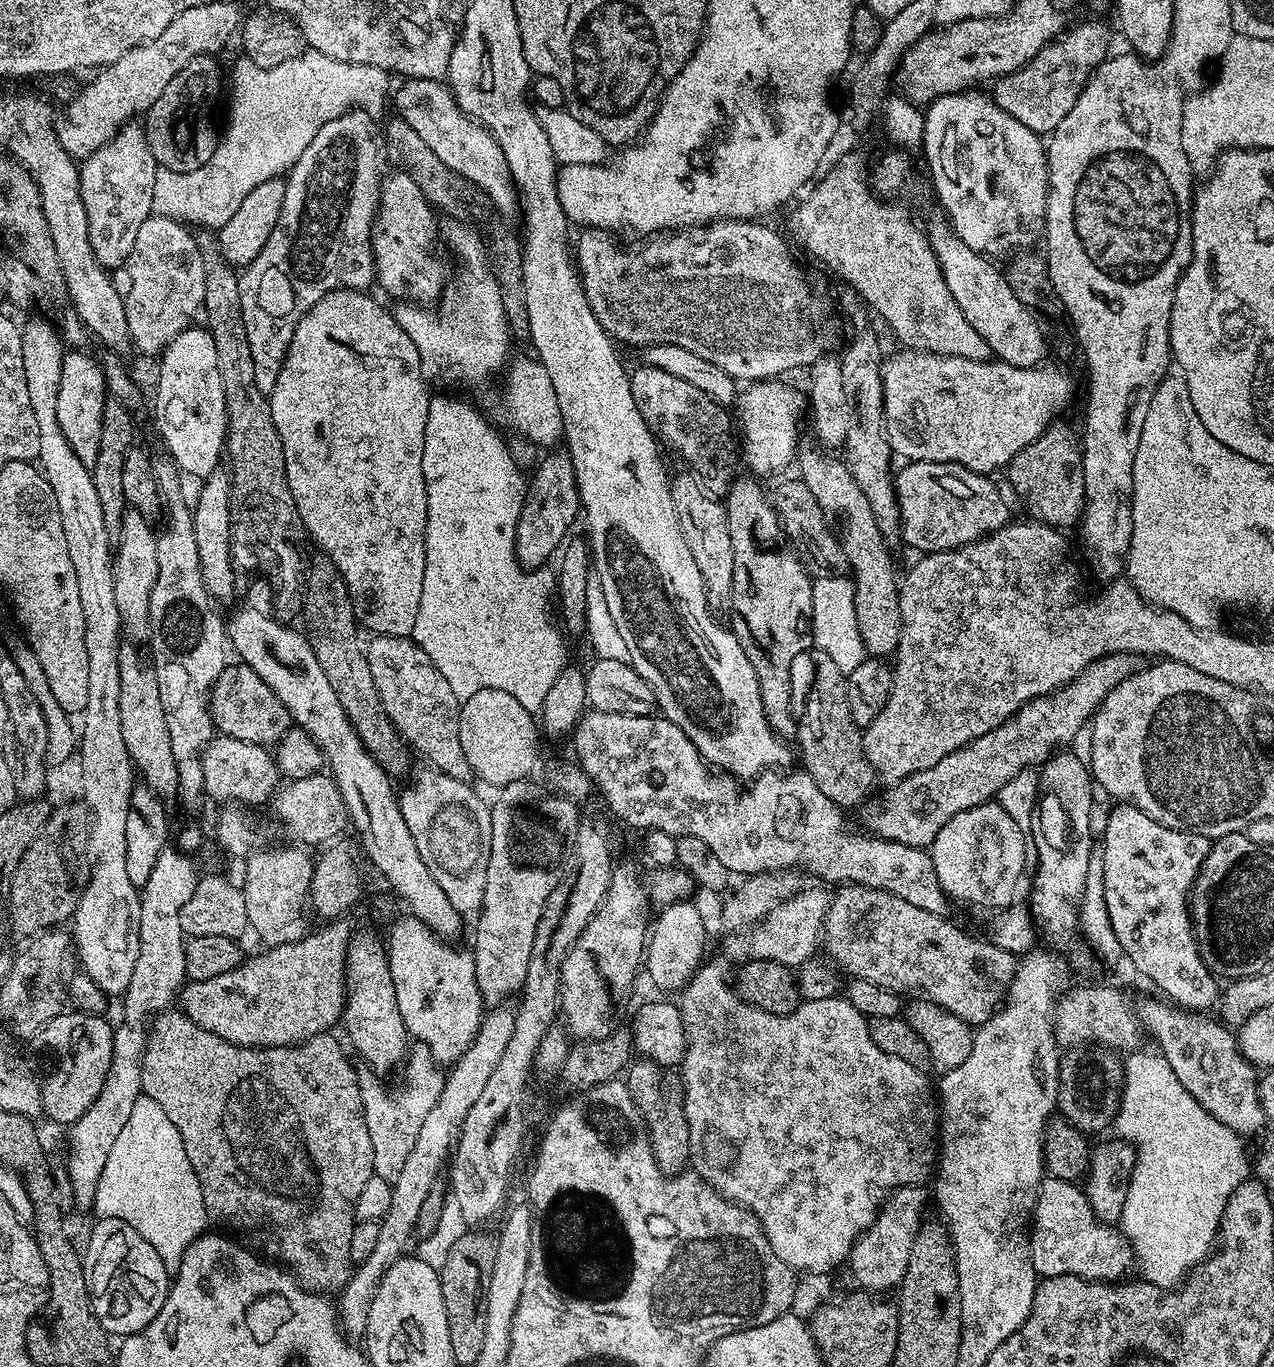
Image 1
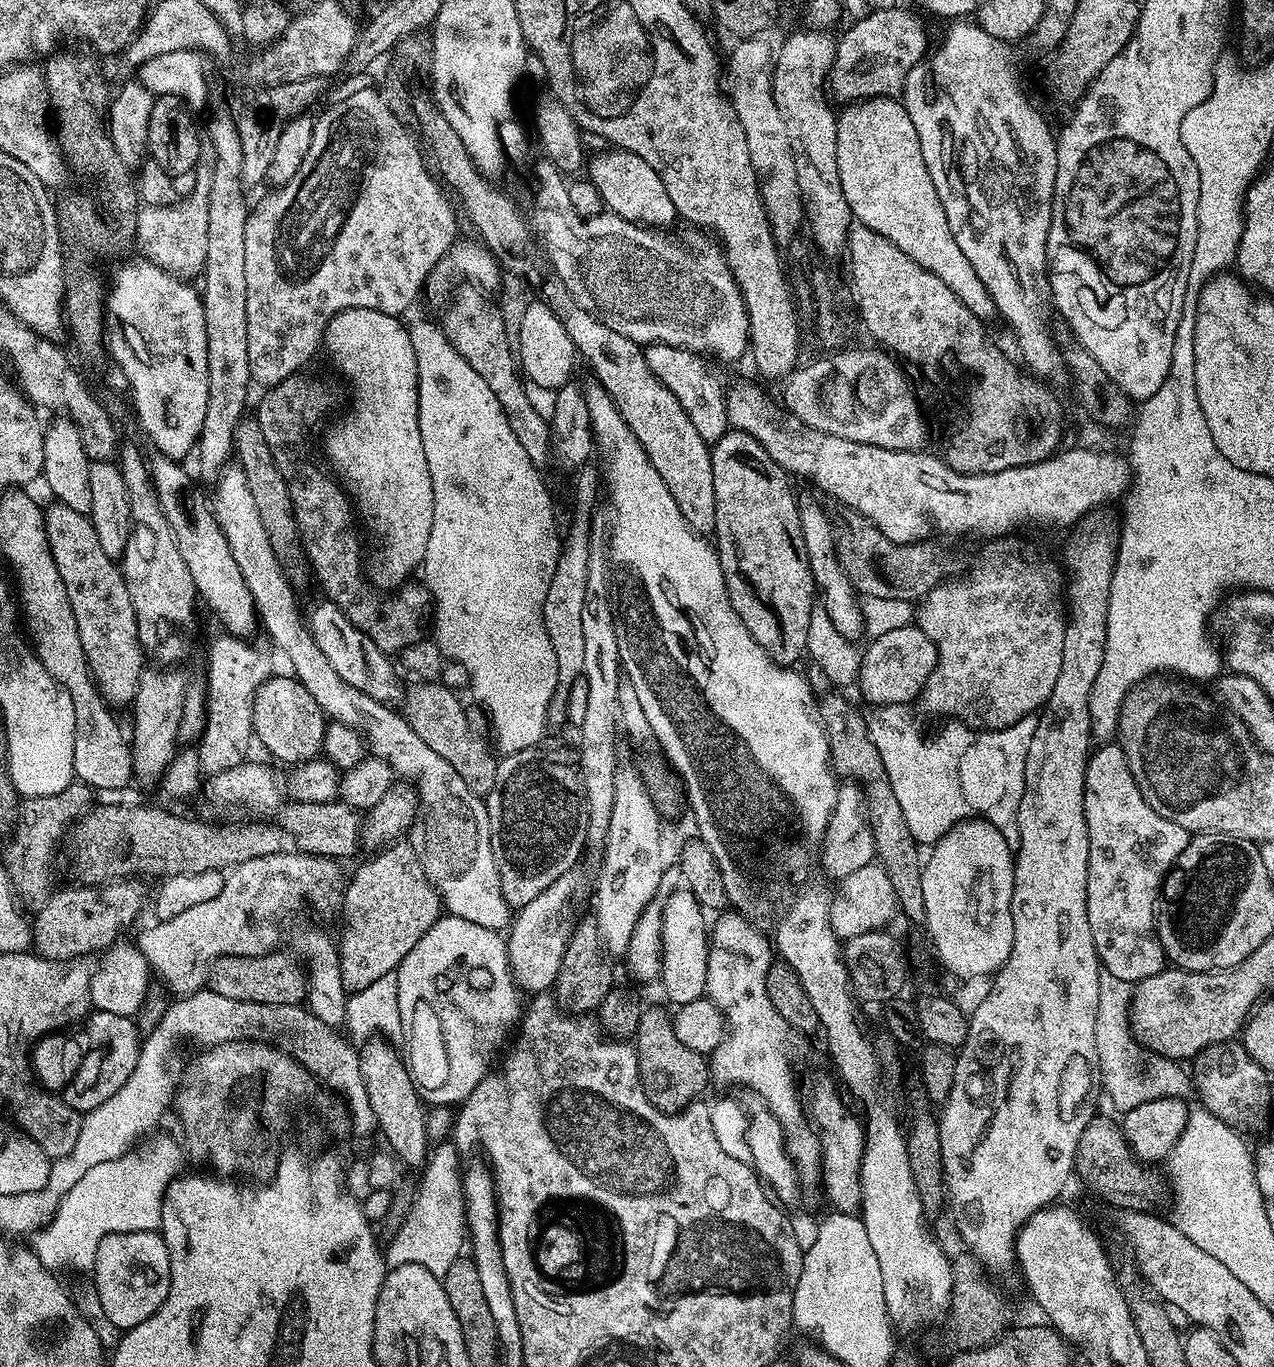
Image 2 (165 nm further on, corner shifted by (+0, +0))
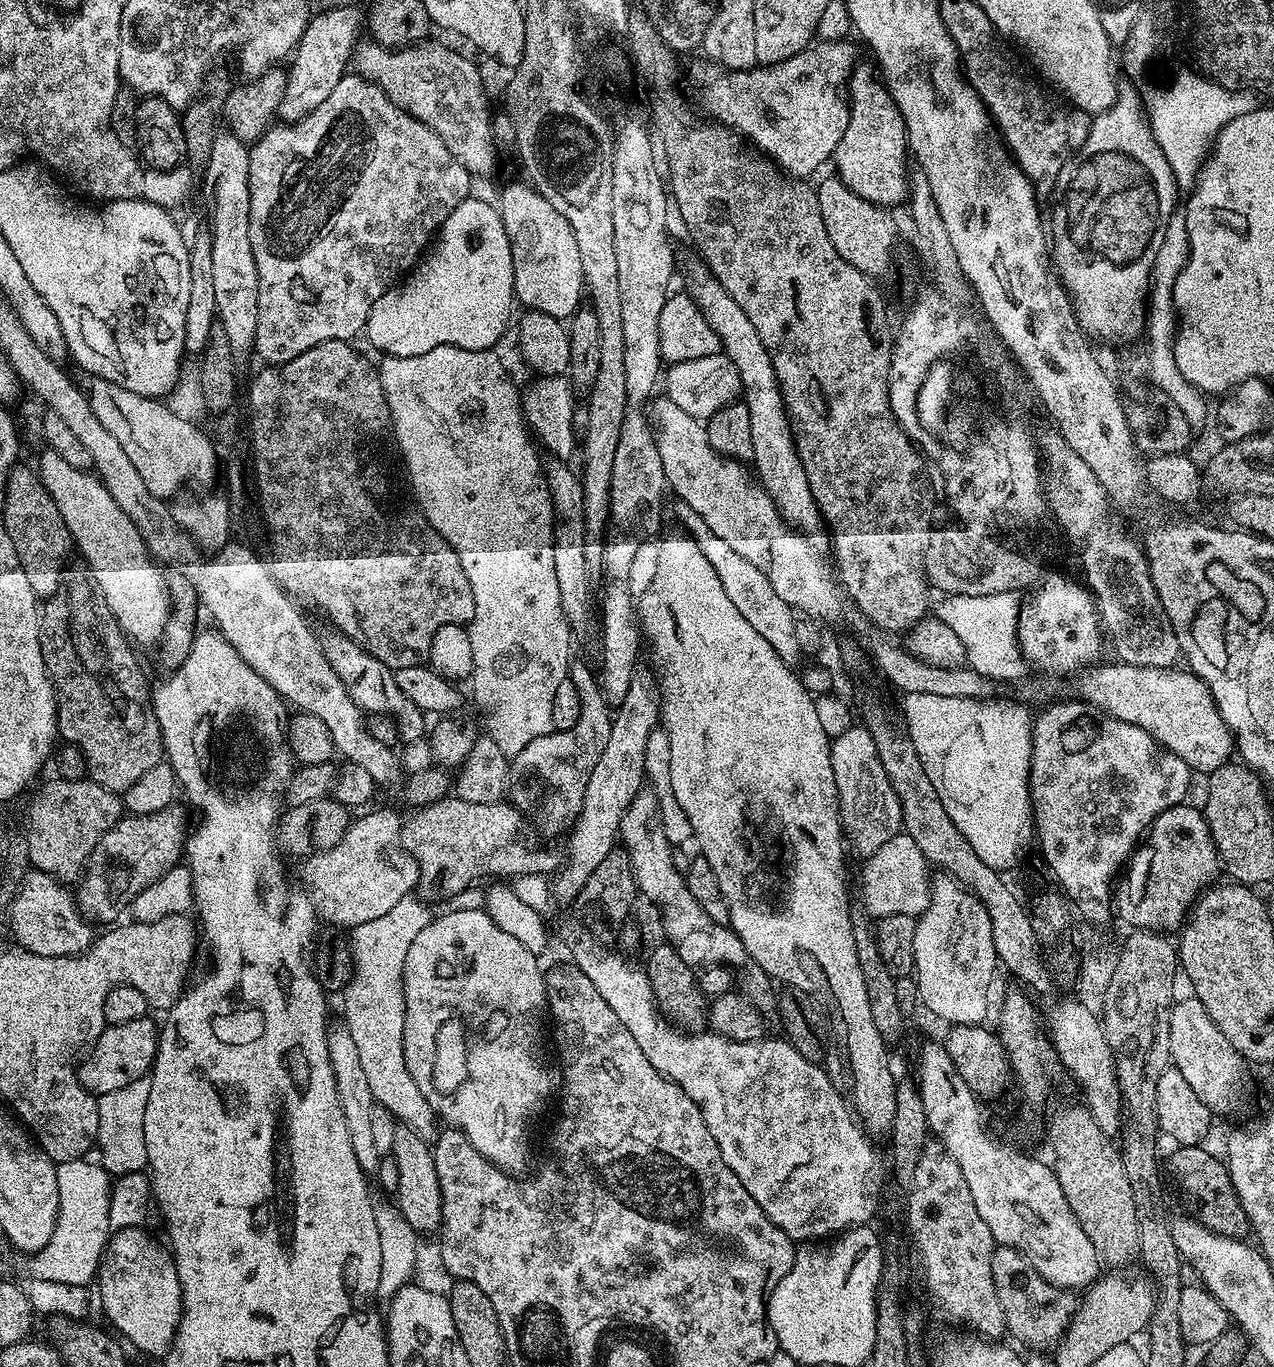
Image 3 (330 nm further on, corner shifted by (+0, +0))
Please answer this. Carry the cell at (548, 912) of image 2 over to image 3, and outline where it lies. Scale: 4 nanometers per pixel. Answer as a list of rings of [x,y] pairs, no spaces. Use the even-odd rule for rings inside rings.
[[[644,670],[637,671],[636,675],[633,676],[632,681],[630,682],[630,690],[626,690],[626,698],[619,704],[615,709],[614,715],[612,717],[612,729],[610,730],[610,742],[606,744],[606,750],[602,752],[602,758],[598,758],[598,766],[594,766],[594,770],[590,774],[590,782],[586,786],[586,798],[582,802],[582,810],[580,815],[576,817],[574,823],[571,825],[570,833],[572,832],[572,837],[568,840],[568,856],[566,852],[566,863],[559,869],[558,875],[555,877],[557,880],[554,880],[554,888],[557,893],[560,892],[564,896],[572,896],[572,898],[579,897],[582,886],[586,882],[586,878],[590,878],[590,874],[594,874],[594,870],[602,862],[602,858],[606,858],[606,854],[610,854],[613,848],[617,847],[618,837],[619,837],[619,823],[622,822],[622,816],[624,811],[631,804],[631,800],[642,791],[646,784],[646,777],[644,771],[644,756],[647,753],[648,739],[653,735],[654,730],[652,727],[657,727],[658,721],[660,718],[660,702],[658,699],[657,689],[654,687],[652,689],[652,684],[648,681],[648,676],[644,673]]]

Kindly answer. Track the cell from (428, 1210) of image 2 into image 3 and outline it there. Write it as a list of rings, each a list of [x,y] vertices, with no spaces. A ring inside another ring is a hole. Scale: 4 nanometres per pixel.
[[[411,896],[403,899],[389,913],[360,923],[351,931],[353,976],[342,992],[343,1021],[354,1039],[362,1070],[365,1071],[376,1103],[390,1110],[401,1123],[414,1129],[420,1138],[430,1142],[438,1134],[438,1120],[418,1084],[410,1077],[404,1052],[405,962],[414,939],[432,921],[429,908],[417,898]]]

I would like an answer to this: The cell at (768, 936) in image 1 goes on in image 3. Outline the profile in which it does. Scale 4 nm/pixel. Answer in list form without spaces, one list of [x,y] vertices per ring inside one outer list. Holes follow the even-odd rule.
[[[903,834],[890,838],[890,842],[882,846],[882,850],[867,857],[863,863],[864,874],[860,878],[860,888],[864,891],[863,911],[869,917],[910,915],[918,918],[930,906],[932,898],[930,865],[922,850],[918,850],[914,838]]]

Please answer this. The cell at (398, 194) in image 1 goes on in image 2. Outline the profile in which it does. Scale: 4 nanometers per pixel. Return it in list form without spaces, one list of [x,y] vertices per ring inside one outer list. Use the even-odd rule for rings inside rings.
[[[475,286],[461,287],[455,296],[456,301],[453,302],[452,309],[445,314],[444,324],[442,323],[444,335],[458,350],[458,354],[462,354],[462,358],[466,358],[466,362],[470,362],[474,370],[478,370],[478,375],[486,382],[486,386],[494,390],[510,422],[510,430],[514,430],[514,438],[518,438],[522,450],[530,454],[530,458],[537,466],[544,466],[552,456],[552,429],[549,421],[544,420],[542,414],[538,414],[538,410],[534,410],[534,402],[518,367],[514,345],[506,336],[499,307],[491,308],[487,298],[484,297],[487,295]]]

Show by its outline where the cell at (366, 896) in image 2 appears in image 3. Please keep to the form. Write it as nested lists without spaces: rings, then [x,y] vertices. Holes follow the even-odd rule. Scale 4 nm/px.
[[[452,794],[432,804],[423,805],[419,810],[421,812],[414,813],[409,820],[407,817],[402,828],[402,843],[404,849],[420,862],[420,884],[424,886],[433,884],[434,887],[440,888],[444,898],[452,897],[460,891],[473,887],[479,876],[496,876],[492,878],[539,876],[555,873],[561,867],[561,853],[559,856],[548,848],[527,848],[524,845],[519,828],[522,816],[511,803],[475,804]]]

